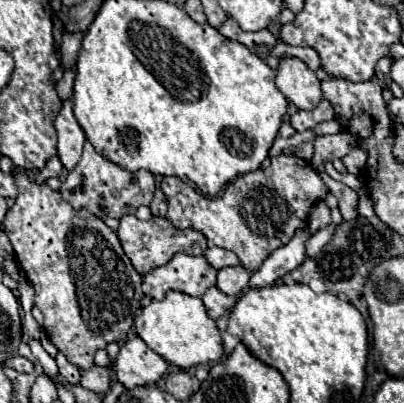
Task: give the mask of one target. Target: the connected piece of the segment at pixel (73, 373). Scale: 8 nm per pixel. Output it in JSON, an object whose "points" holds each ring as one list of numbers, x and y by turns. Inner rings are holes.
{"points":[[58,353,54,359,56,359,56,363,58,363,58,371,60,371,70,383,80,383,80,375,82,375,80,367,76,367,74,363,70,363,62,353]]}

